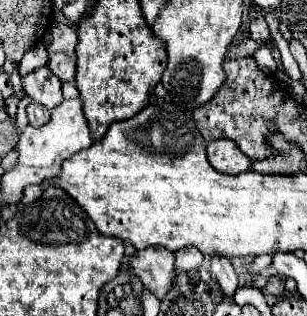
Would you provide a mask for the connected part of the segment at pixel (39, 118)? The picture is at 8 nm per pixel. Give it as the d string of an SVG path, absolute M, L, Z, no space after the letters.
M31 103L27 107L27 117L29 117L29 125L33 127L43 127L49 121L49 109L45 109L43 105Z

